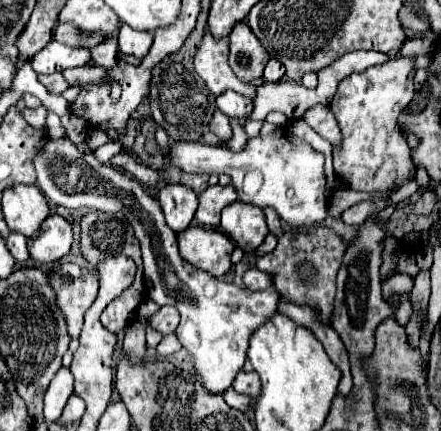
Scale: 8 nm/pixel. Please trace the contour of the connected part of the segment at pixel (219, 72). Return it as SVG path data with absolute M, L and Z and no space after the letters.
M208 28L194 56L194 68L214 96L220 96L224 90L234 90L254 98L256 86L240 82L228 64L228 38L216 40Z

